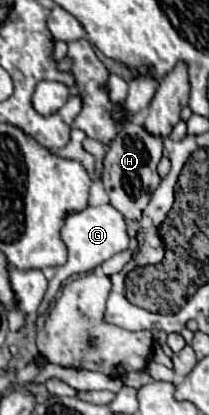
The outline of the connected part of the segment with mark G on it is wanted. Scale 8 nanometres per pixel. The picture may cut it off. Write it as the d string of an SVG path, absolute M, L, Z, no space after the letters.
M99 205L99 207L85 207L83 211L69 213L65 219L65 225L61 229L61 237L69 249L67 263L61 265L71 275L75 273L87 273L101 263L105 263L109 257L125 251L129 247L129 235L125 229L123 215L113 205Z

